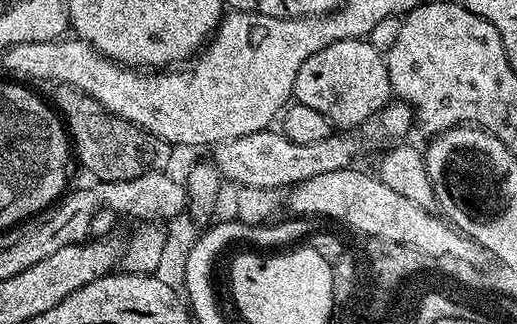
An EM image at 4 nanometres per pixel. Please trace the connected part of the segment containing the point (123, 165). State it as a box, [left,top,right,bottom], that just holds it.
[53,85,172,182]

